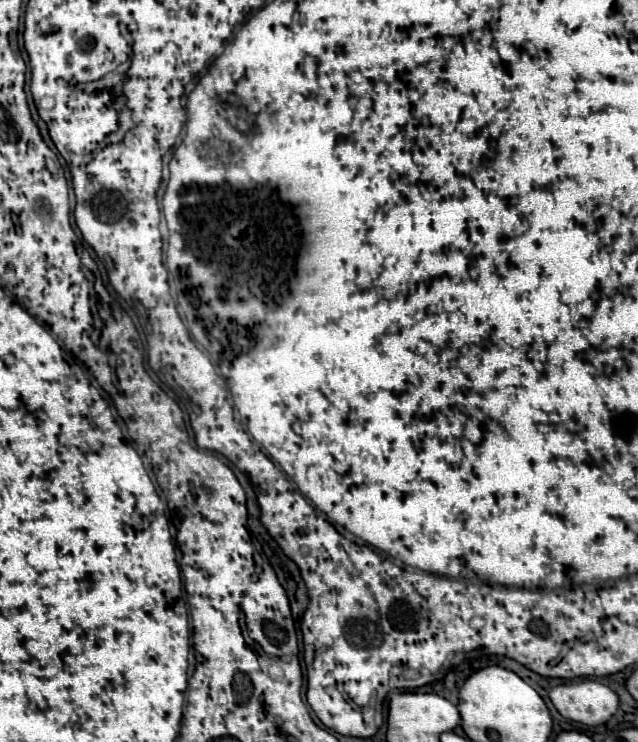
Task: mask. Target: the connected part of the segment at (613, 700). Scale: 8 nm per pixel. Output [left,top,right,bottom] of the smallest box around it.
[549,678,619,726]

